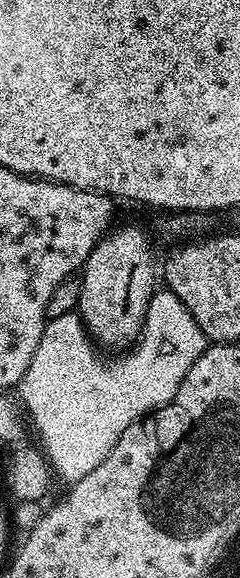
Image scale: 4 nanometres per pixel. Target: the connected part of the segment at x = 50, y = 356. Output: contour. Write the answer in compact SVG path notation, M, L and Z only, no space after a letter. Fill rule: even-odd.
M167 290L153 291L144 329L121 360L107 360L95 352L79 311L48 320L18 393L53 473L68 486L86 478L132 423L172 401L182 378L209 344L190 310Z

